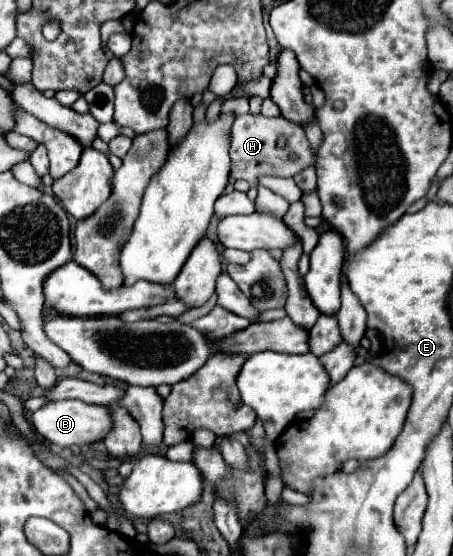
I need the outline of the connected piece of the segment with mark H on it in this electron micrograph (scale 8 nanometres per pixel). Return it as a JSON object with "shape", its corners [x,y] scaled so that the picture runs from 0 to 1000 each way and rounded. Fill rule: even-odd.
{"shape":[[[543,203],[521,210],[512,225],[512,250],[508,250],[508,315],[517,322],[543,322],[552,329],[565,329],[578,315],[614,315],[614,318],[649,318],[675,300],[693,297],[693,275],[684,268],[684,257],[675,250],[671,232],[658,221],[631,218],[623,207],[614,210],[578,210]],[[614,250],[627,254],[623,264],[614,264]]]}

